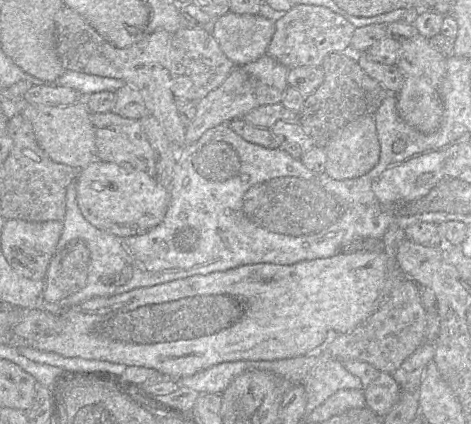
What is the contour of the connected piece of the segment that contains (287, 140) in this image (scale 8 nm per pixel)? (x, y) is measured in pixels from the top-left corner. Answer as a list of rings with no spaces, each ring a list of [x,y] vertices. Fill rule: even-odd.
[[[277,121],[269,129],[278,142],[279,149],[295,159],[300,159],[312,148],[312,139],[298,121]]]

